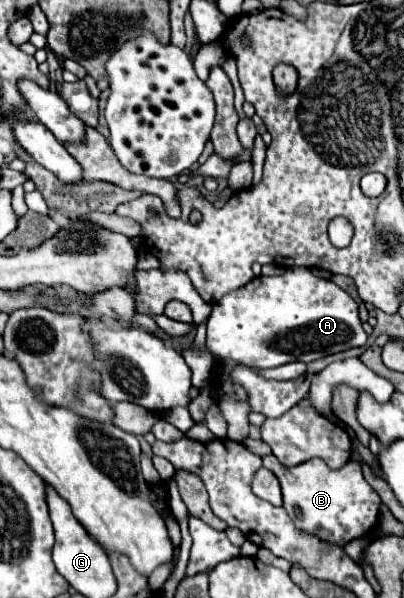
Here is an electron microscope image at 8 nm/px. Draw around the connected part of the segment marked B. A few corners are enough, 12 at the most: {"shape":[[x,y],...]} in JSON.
{"shape":[[362,465],[284,467],[284,509],[298,529],[344,545],[378,523]]}

